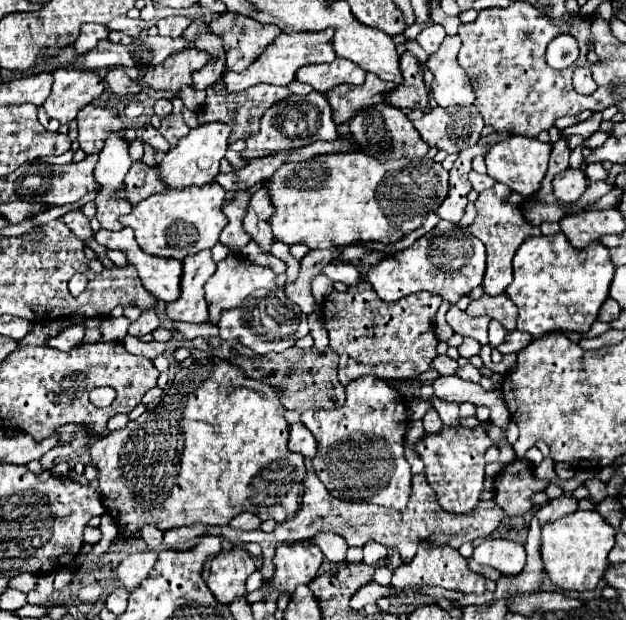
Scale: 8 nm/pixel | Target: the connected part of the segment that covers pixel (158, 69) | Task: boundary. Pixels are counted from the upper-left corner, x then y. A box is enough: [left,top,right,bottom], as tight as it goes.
[139,20,209,112]

